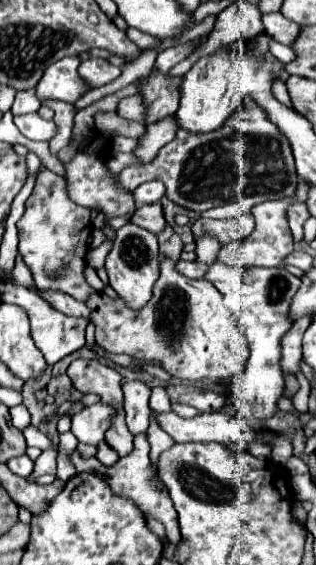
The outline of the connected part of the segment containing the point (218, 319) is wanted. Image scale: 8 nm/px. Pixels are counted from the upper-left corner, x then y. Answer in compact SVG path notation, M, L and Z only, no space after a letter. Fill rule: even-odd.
M161 255L161 263L159 263L159 279L157 279L157 283L155 283L155 287L153 287L151 303L147 303L141 311L131 311L131 313L129 313L129 315L131 315L131 321L123 321L123 303L121 303L119 299L109 299L105 293L93 293L93 295L89 297L89 301L87 301L87 307L91 309L91 321L95 323L95 343L97 343L101 349L109 351L109 353L127 353L127 355L137 357L137 359L161 361L163 367L165 367L165 371L167 371L171 377L177 377L177 379L181 379L181 381L189 381L189 383L201 383L201 381L215 383L215 381L221 379L221 377L237 377L237 375L241 375L243 369L245 369L247 357L249 357L249 341L247 341L247 339L249 339L249 331L245 331L243 325L237 323L237 319L233 317L231 307L225 307L225 299L223 299L223 295L229 291L229 287L235 287L234 284L232 285L228 282L212 283L206 279L189 279L189 277L181 275L181 273L177 271L175 265L177 265L177 261L173 261L173 259L165 257L165 255Z

